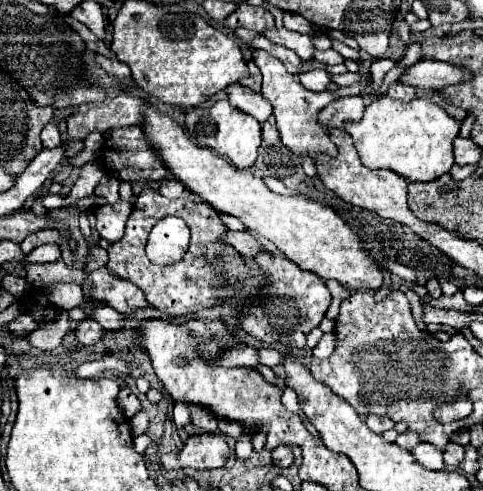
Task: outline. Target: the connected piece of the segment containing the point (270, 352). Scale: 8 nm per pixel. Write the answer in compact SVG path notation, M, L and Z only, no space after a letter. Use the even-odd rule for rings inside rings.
M259 348L259 354L261 354L261 362L271 368L281 364L281 360L287 356L287 352L277 350L277 348Z

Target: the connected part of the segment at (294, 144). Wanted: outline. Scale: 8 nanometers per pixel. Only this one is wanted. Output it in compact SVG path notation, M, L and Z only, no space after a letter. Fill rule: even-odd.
M253 50L253 62L259 66L261 74L263 74L263 88L261 94L273 104L273 114L277 118L277 128L279 128L279 136L281 142L291 148L297 156L313 156L317 152L327 152L329 156L337 154L335 144L331 142L327 130L323 130L317 121L320 110L323 106L327 106L329 102L333 102L337 96L355 96L361 94L361 90L369 84L369 80L363 80L359 84L347 86L347 88L339 88L337 94L325 90L325 92L311 92L307 88L303 88L299 84L299 80L295 80L295 76L291 76L285 66L271 54L263 52L263 50Z

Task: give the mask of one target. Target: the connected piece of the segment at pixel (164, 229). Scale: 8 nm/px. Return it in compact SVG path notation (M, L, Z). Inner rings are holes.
M167 216L155 224L147 240L147 258L153 264L175 264L189 246L189 230L183 218Z

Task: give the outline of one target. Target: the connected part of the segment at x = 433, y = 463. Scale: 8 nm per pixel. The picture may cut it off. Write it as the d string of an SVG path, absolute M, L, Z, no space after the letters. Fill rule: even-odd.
M419 442L411 454L417 458L417 462L421 462L421 466L429 468L429 470L441 470L443 468L443 452L437 450L435 446L427 444L427 442Z

